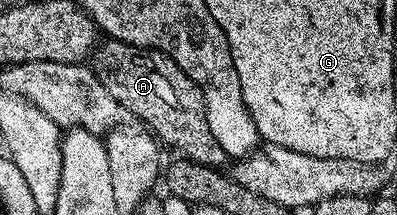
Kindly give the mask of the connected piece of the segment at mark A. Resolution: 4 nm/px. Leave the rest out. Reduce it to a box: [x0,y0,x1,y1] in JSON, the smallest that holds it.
[89,39,228,167]

